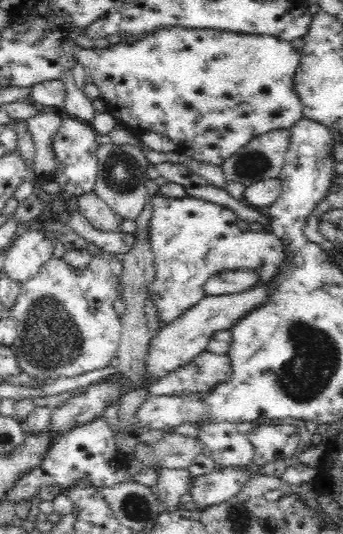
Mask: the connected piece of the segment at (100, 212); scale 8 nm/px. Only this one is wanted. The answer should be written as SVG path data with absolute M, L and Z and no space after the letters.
M94 192L81 195L77 199L77 209L99 233L121 232L121 219Z

